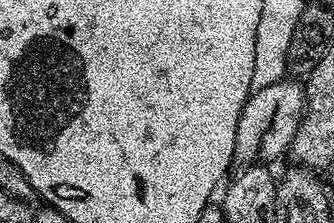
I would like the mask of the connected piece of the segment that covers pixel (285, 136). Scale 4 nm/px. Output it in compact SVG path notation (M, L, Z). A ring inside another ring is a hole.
M285 78L274 82L274 86L257 88L249 95L242 106L234 138L234 157L241 165L272 162L268 160L276 160L291 149L300 119L304 117L304 94L301 85L299 88L291 78Z

